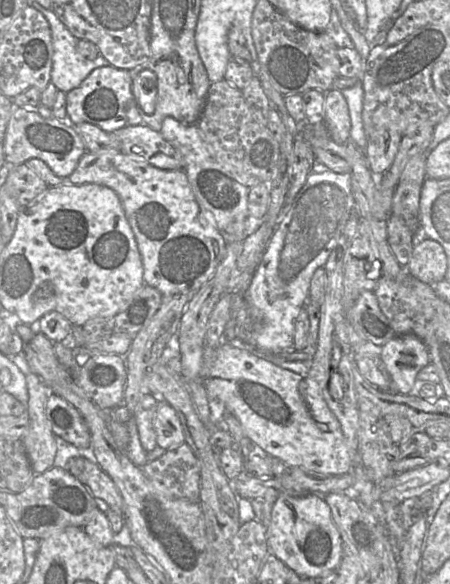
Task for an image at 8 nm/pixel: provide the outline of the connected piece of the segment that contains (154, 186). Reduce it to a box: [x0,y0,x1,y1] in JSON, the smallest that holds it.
[25,150,226,296]

